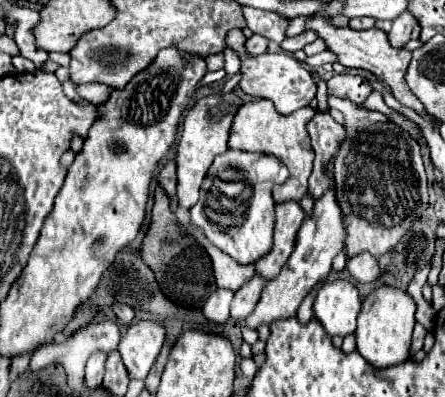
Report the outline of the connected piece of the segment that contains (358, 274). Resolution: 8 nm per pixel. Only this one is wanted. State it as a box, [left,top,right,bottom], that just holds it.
[347,252,379,282]

